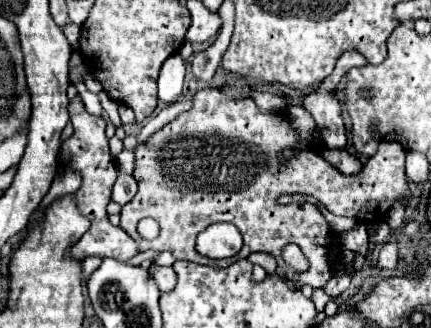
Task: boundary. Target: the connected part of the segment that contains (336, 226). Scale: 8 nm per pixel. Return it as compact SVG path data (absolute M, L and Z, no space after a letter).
M318 204L318 208L320 208L320 212L324 214L326 222L330 224L332 232L344 232L344 230L350 230L350 228L356 226L356 220L354 220L354 218L340 218L340 216L334 216L334 214L330 214L322 204Z

